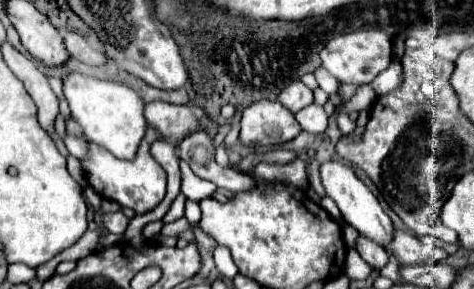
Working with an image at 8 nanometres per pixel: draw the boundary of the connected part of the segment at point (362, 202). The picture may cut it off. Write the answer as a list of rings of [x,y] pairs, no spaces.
[[[330,160],[330,162],[324,162],[320,166],[320,176],[322,176],[322,184],[326,188],[326,194],[336,202],[336,206],[340,208],[342,212],[342,218],[352,226],[356,228],[360,234],[364,234],[366,238],[374,240],[376,244],[380,246],[386,246],[386,242],[392,240],[392,234],[394,234],[394,228],[392,228],[392,220],[388,218],[388,214],[382,210],[378,198],[374,196],[374,192],[356,176],[354,168],[346,162],[340,162],[340,160]]]

